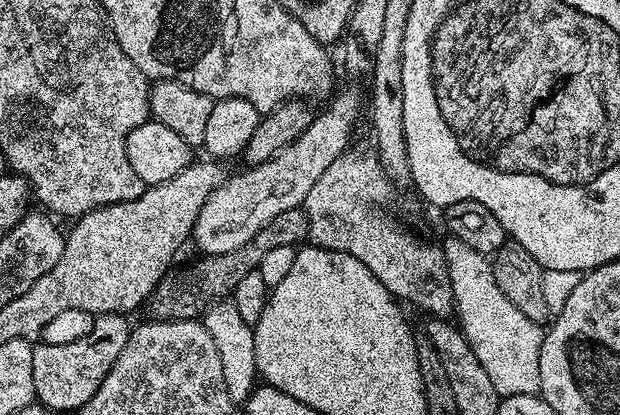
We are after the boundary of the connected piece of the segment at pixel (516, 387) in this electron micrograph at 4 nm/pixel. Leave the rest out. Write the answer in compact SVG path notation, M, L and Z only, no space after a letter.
M451 238L445 241L442 244L444 261L448 264L450 286L456 299L454 316L466 342L470 342L470 350L474 350L478 362L482 362L486 375L490 382L494 382L494 390L498 390L501 398L537 395L540 391L538 354L542 350L545 329L526 318L526 314L517 310L510 303L510 298L498 290L489 257L478 254L478 250L470 250L466 242Z

